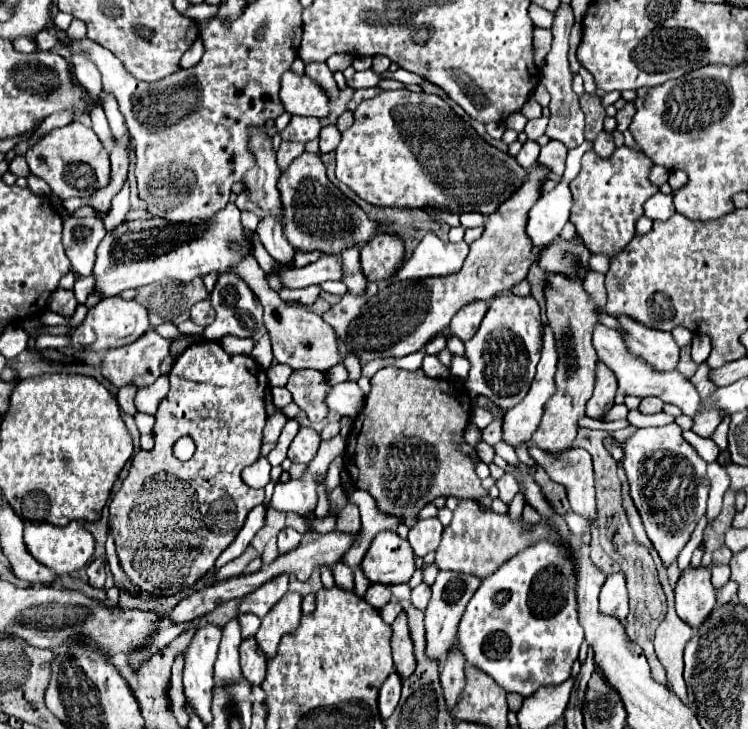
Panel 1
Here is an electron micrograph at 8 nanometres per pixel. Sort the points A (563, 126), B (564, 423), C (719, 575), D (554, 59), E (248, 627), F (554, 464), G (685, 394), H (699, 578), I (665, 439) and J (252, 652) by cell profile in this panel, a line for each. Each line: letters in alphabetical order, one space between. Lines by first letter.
A D
B
C
E
F
G
H
I
J

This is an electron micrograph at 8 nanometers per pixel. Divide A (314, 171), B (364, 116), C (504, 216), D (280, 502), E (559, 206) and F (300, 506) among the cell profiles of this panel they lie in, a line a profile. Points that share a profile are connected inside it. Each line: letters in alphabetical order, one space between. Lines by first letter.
A
B
C
D F
E

